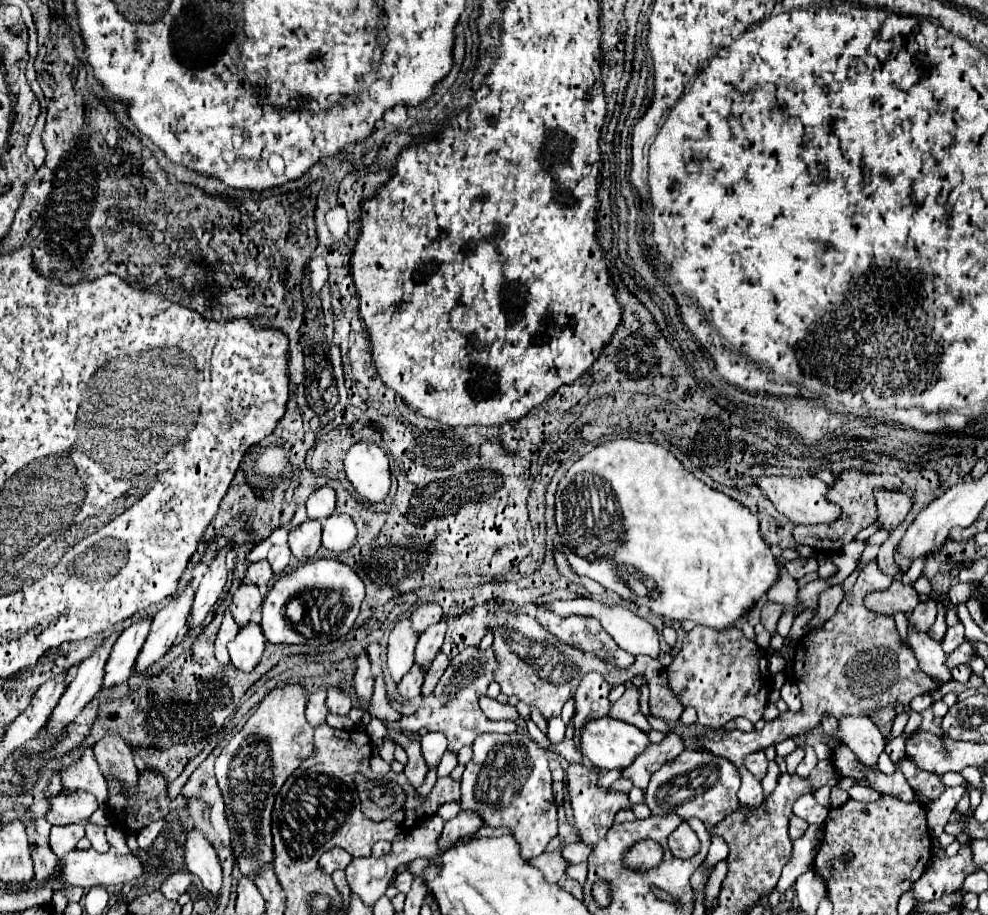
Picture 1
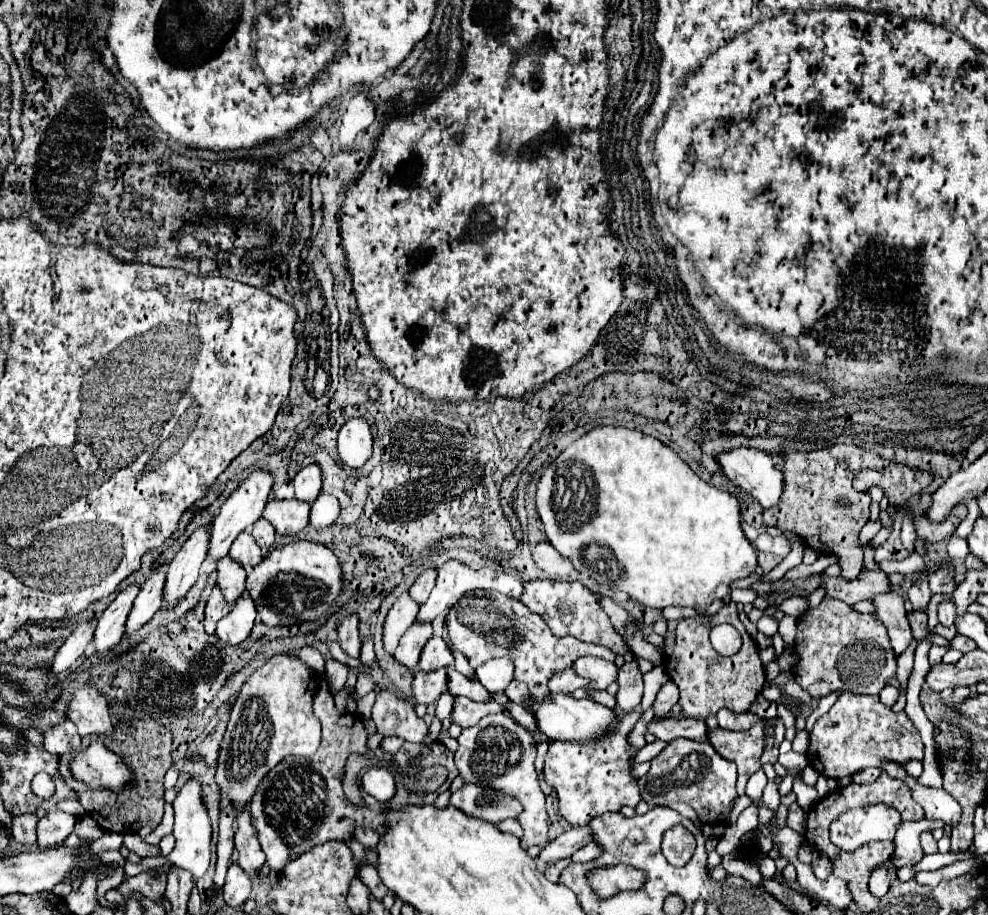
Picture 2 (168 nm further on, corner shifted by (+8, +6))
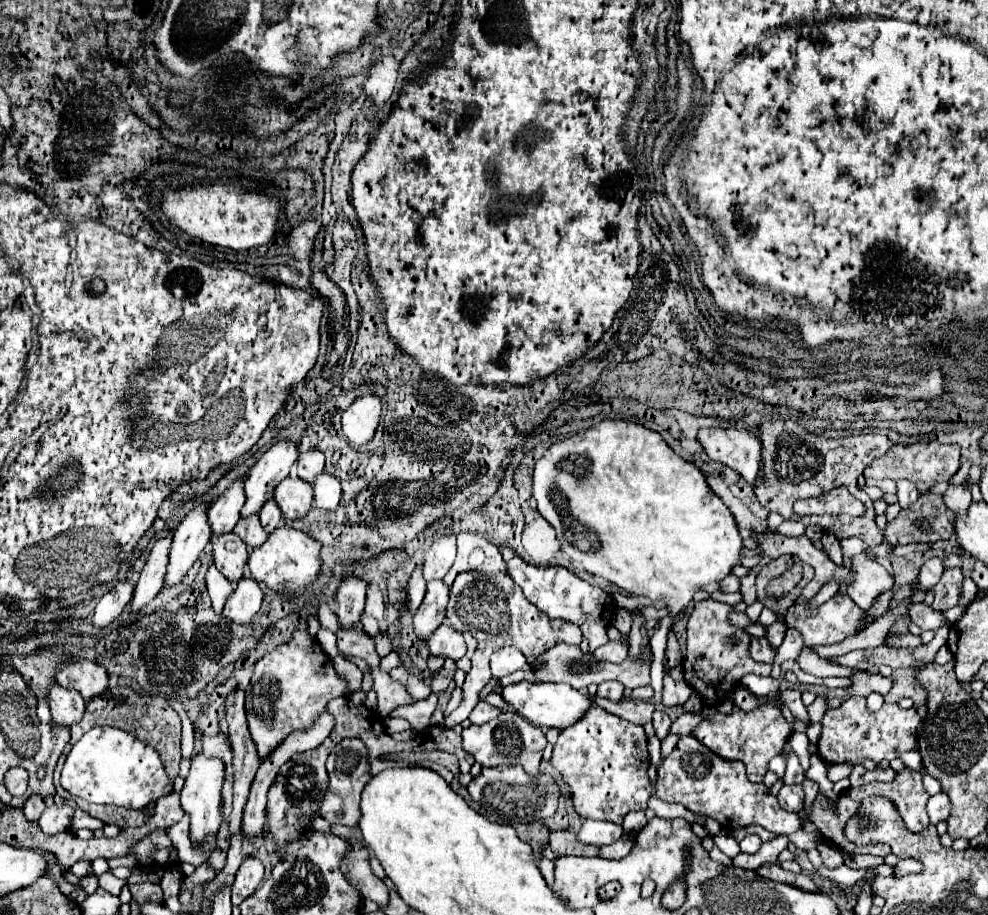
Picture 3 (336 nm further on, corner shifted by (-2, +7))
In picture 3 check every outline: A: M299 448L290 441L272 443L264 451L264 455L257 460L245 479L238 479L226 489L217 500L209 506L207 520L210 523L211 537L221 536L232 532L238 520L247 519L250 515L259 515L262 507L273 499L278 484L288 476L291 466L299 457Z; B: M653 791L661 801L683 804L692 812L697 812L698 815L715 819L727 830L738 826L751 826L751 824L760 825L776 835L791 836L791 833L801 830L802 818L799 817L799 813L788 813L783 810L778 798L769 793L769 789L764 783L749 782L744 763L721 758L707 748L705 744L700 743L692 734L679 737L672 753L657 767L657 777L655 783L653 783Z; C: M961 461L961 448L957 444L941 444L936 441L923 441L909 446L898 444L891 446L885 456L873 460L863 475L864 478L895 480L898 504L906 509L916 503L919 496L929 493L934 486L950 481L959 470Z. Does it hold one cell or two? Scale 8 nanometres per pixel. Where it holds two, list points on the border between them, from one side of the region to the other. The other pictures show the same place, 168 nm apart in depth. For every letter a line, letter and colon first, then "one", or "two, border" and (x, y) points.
A: two, border (244, 479), (242, 481), (242, 492), (245, 499), (238, 513), (241, 518)
B: one
C: two, border (896, 481), (908, 479), (920, 495)

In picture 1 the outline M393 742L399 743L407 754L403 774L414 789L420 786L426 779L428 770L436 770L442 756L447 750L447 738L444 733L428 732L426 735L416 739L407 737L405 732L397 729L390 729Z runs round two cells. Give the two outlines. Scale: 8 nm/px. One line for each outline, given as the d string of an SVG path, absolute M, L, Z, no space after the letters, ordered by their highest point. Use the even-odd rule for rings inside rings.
M390 729L390 735L392 735L393 742L399 743L405 754L407 754L407 763L403 774L406 775L405 777L407 777L414 789L420 789L429 770L421 753L420 737L409 739L405 732L400 732L397 729Z
M428 732L420 737L421 753L429 770L436 770L447 750L447 738L444 733Z

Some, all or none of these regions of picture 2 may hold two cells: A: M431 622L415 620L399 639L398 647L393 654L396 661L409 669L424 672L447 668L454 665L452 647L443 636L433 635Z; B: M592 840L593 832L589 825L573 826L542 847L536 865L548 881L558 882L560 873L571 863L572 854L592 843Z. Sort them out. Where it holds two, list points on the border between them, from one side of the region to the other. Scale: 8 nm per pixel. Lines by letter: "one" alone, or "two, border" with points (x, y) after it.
A: two, border (433, 635), (421, 649), (417, 664), (418, 668)
B: two, border (570, 857), (567, 856), (547, 863), (542, 869)

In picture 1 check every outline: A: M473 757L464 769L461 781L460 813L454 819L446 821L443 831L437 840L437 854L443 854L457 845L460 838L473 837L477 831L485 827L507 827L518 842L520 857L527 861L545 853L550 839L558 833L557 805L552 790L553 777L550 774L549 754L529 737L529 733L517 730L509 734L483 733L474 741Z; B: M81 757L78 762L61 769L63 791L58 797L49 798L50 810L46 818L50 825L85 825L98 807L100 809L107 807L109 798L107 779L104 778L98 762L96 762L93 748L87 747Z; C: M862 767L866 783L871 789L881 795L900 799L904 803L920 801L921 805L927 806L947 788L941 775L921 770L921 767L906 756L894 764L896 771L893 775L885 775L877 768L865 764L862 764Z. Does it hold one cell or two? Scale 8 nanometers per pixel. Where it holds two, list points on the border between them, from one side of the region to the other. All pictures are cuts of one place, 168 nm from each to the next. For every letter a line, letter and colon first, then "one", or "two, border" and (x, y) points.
A: two, border (461, 810), (473, 811), (482, 820), (484, 825)
B: two, border (63, 790), (65, 789), (68, 792), (79, 790), (90, 792), (95, 797), (99, 806)
C: two, border (896, 771), (898, 770), (903, 775), (917, 800)

